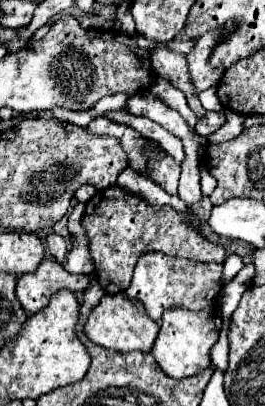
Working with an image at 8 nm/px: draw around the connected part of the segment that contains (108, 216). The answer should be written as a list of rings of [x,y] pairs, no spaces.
[[[107,187],[97,191],[85,209],[81,221],[89,251],[95,263],[95,275],[105,293],[121,293],[131,283],[131,273],[137,259],[149,251],[161,251],[171,257],[185,257],[191,261],[225,261],[225,247],[211,243],[197,229],[185,225],[185,217],[173,207],[153,207],[141,197],[129,193],[121,187]]]

